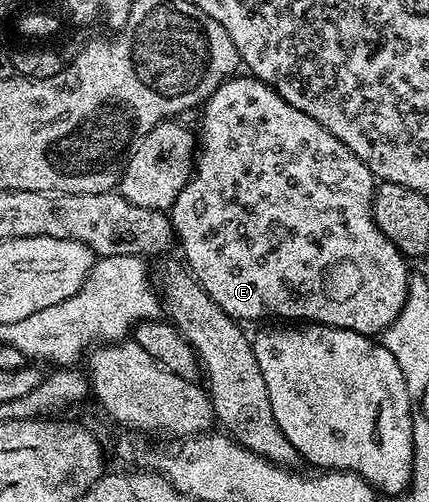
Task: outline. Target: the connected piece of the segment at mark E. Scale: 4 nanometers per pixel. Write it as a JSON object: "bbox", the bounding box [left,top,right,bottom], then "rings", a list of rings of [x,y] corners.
{"bbox":[168,75,411,337],"rings":[[[235,75],[225,81],[201,106],[202,137],[200,133],[200,152],[196,157],[196,172],[185,187],[176,195],[173,205],[168,210],[170,222],[174,225],[177,244],[182,244],[182,253],[186,256],[185,264],[189,272],[197,277],[204,291],[220,306],[229,317],[239,322],[258,321],[261,317],[287,317],[290,323],[313,323],[340,327],[348,331],[356,331],[365,337],[381,335],[400,315],[404,307],[404,299],[408,295],[408,283],[411,270],[406,269],[407,258],[394,246],[392,239],[380,231],[374,218],[374,194],[376,178],[366,164],[336,135],[332,135],[312,115],[304,115],[292,103],[288,103],[271,85],[266,85],[253,75]]]}

